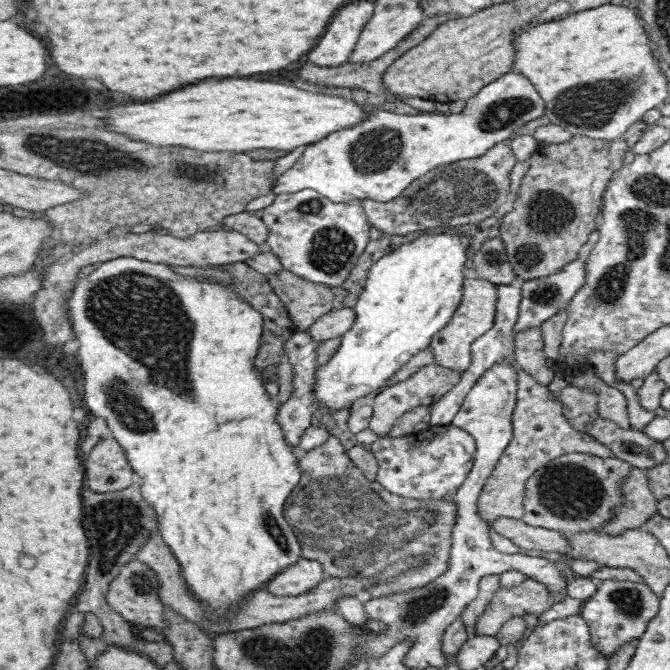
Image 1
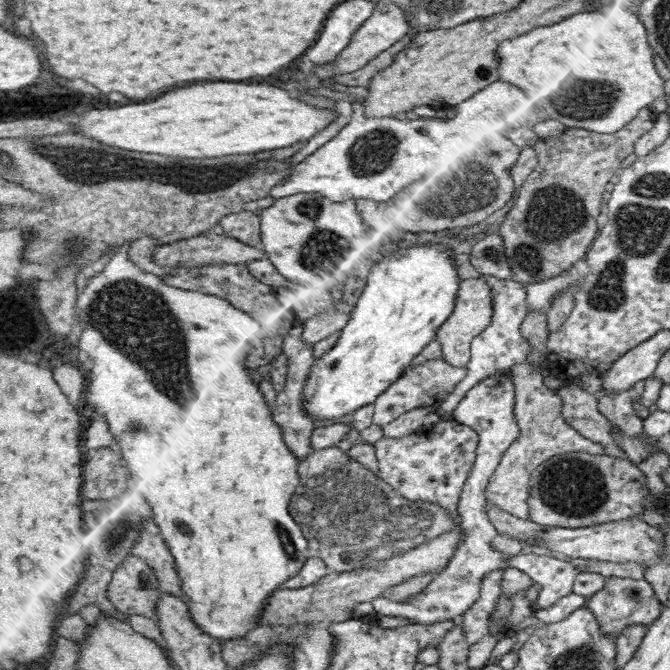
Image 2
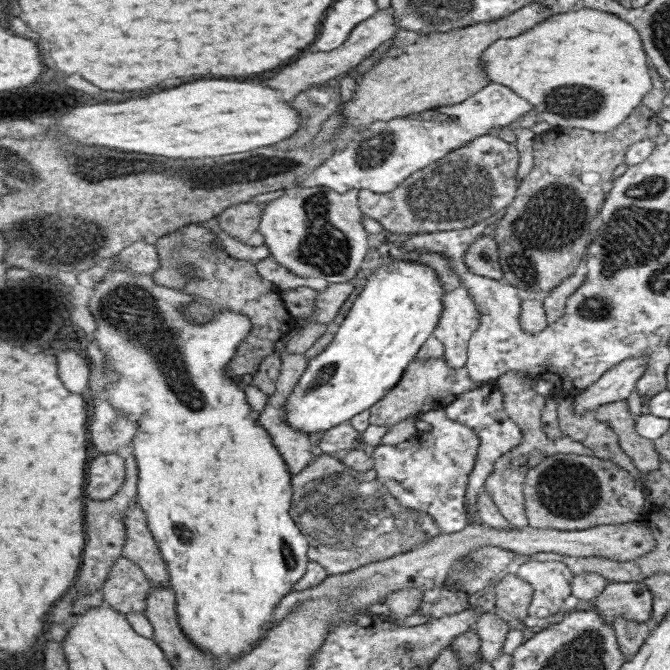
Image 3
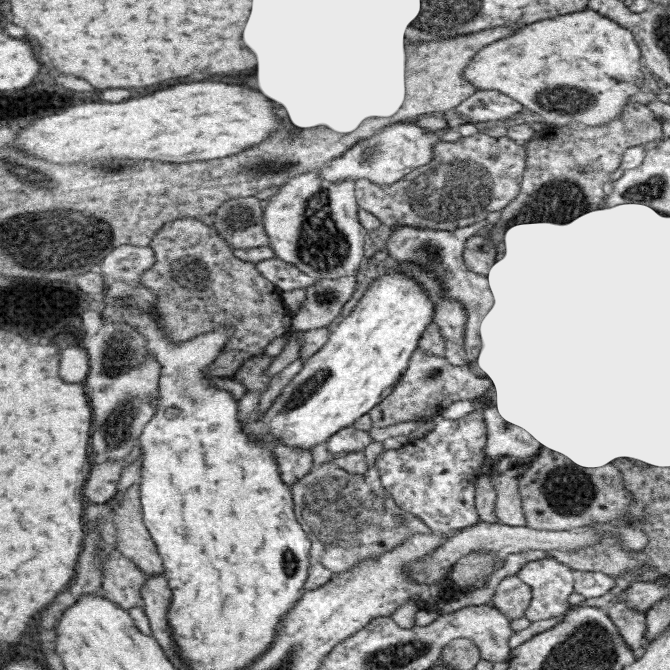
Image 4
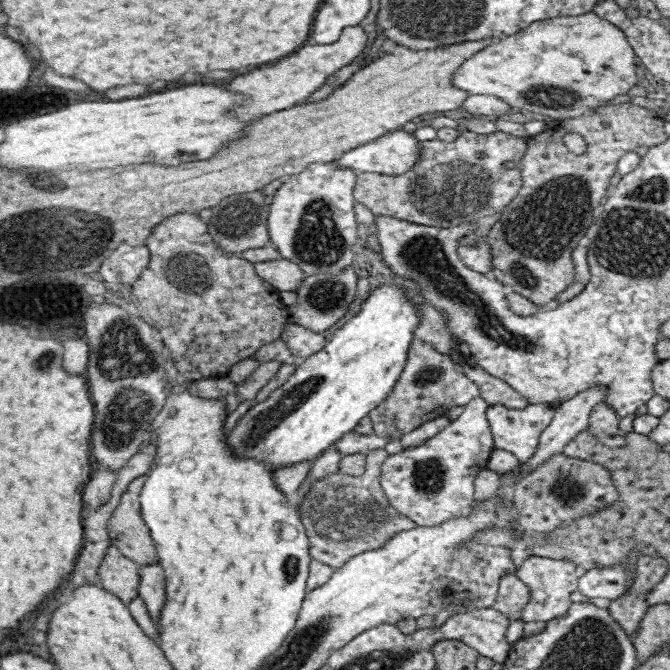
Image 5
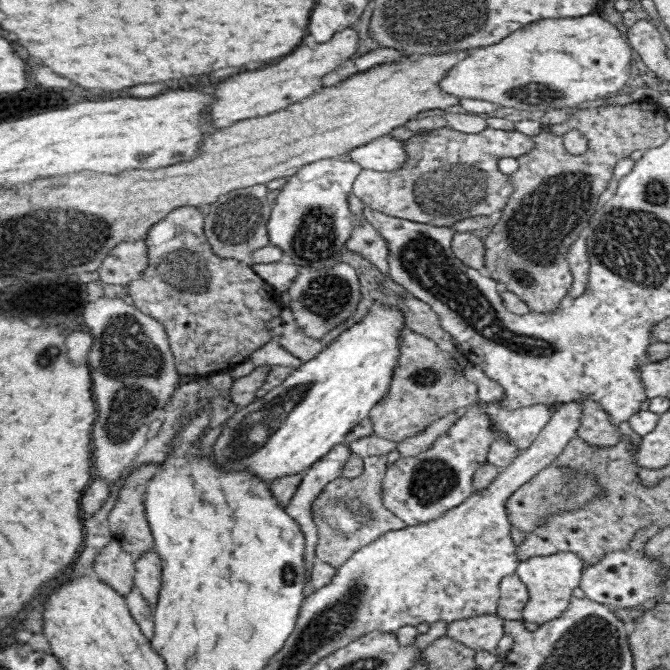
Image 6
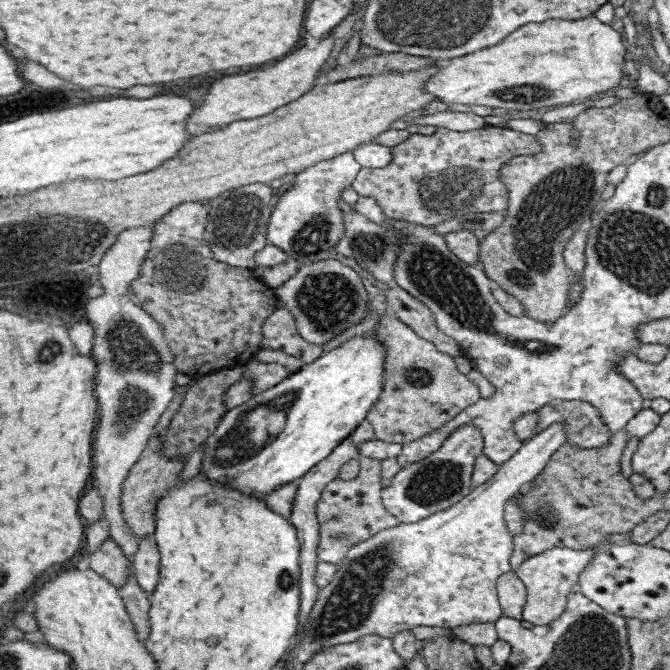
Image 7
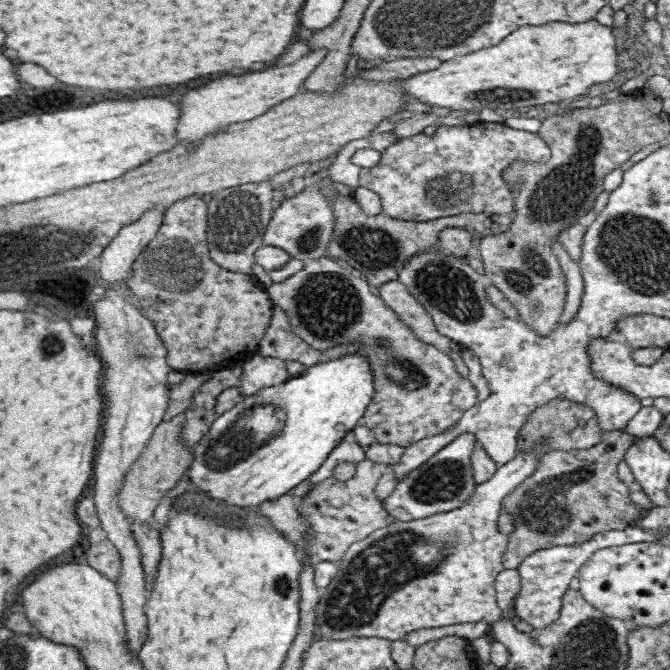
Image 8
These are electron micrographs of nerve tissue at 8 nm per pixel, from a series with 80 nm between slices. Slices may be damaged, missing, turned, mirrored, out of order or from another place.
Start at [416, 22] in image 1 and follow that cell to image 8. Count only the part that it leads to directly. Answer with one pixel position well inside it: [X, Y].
[227, 101]

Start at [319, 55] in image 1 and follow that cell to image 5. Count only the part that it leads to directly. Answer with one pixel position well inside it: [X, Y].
[350, 6]

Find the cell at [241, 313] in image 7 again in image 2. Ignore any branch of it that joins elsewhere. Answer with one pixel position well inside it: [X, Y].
[234, 282]

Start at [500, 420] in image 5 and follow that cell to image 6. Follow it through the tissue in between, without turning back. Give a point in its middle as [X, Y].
[521, 427]

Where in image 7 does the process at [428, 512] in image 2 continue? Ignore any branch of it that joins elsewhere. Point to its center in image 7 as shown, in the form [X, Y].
[351, 511]

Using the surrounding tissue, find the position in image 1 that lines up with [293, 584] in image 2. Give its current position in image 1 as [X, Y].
[290, 587]

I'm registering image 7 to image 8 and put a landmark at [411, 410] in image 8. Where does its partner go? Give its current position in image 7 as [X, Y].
[411, 410]

